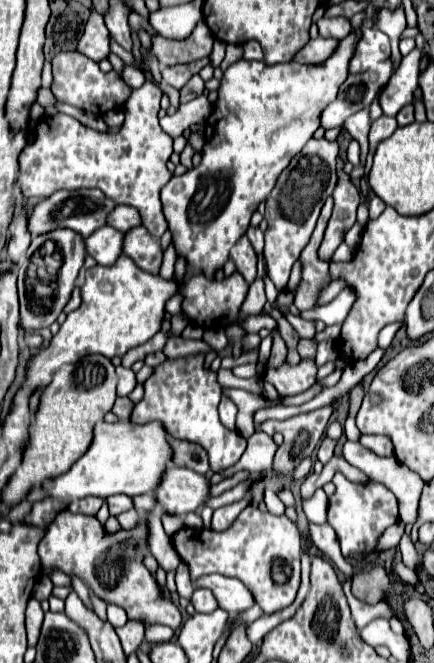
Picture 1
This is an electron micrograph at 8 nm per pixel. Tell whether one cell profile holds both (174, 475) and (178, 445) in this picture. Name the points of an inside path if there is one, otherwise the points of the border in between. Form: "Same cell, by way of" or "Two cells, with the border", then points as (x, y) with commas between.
Two cells, with the border (172, 463), (183, 468), (190, 468), (193, 472), (197, 472), (197, 474), (210, 476)

